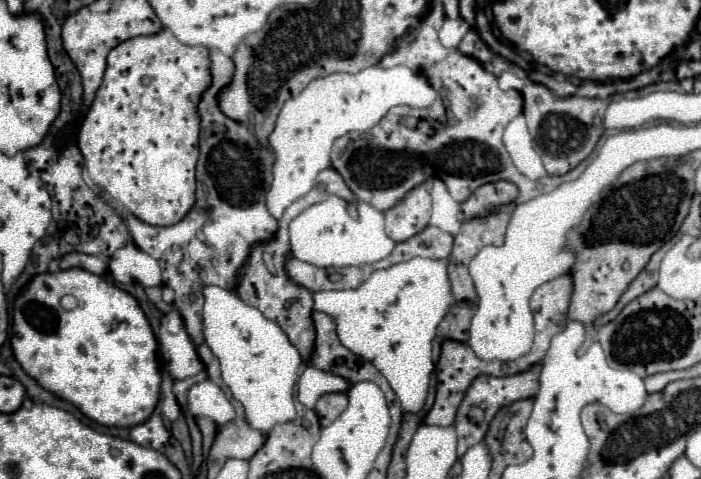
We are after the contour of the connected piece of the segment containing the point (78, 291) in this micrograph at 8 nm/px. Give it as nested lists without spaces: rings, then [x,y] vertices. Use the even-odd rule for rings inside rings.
[[[71,268],[71,270],[59,270],[55,274],[47,272],[47,274],[39,274],[35,276],[27,288],[15,298],[15,304],[13,304],[13,326],[11,326],[11,348],[13,348],[13,354],[17,358],[17,362],[23,366],[23,370],[33,376],[45,390],[73,402],[87,418],[103,424],[103,426],[117,426],[117,428],[123,428],[123,426],[137,426],[137,424],[143,424],[155,410],[157,402],[159,402],[159,390],[161,390],[161,370],[159,370],[159,364],[157,364],[157,340],[155,340],[155,334],[151,330],[151,324],[145,316],[145,312],[141,310],[139,302],[127,294],[125,290],[109,284],[103,276],[97,276],[97,274],[91,274],[87,270],[81,270],[81,268]],[[65,294],[73,294],[77,300],[79,300],[79,306],[75,310],[63,310],[59,300],[65,296]]]

